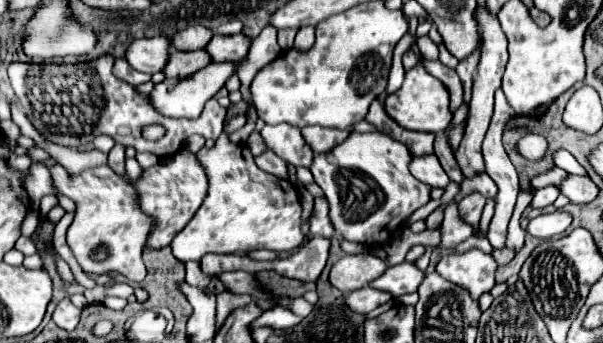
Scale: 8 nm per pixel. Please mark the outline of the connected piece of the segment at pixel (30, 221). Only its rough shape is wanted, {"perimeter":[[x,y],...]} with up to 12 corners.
{"perimeter":[[30,209],[21,234],[31,237],[38,225],[38,210]]}

